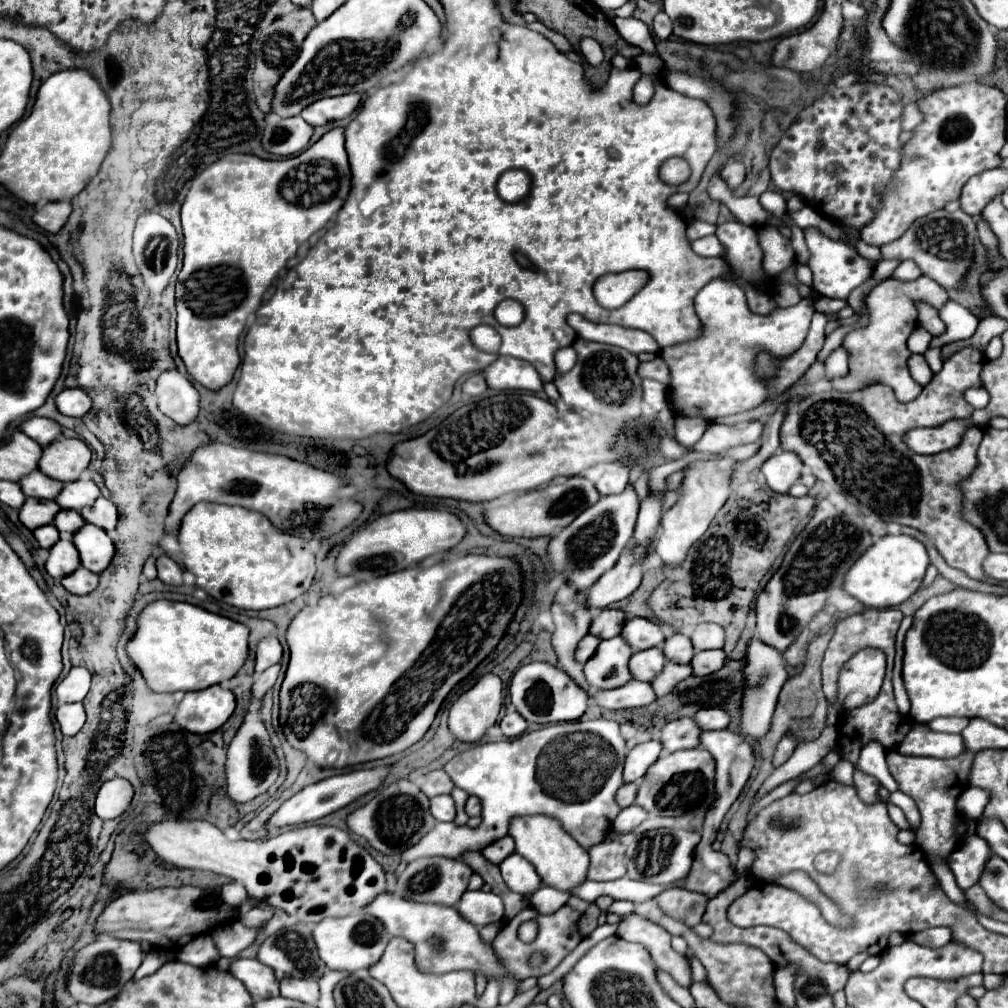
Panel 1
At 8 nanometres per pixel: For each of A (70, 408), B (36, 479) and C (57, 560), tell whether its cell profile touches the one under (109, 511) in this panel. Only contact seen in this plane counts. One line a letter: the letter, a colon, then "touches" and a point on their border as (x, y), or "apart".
A: apart
B: apart
C: apart

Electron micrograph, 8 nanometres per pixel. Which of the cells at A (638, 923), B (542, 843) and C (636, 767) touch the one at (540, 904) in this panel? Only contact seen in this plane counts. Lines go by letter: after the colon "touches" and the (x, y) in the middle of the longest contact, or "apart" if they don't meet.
A: apart
B: touches (556, 888)
C: apart

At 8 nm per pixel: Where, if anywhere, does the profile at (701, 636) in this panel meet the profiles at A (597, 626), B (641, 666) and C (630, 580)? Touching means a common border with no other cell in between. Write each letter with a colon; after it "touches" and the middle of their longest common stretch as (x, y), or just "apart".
A: apart
B: apart
C: apart

